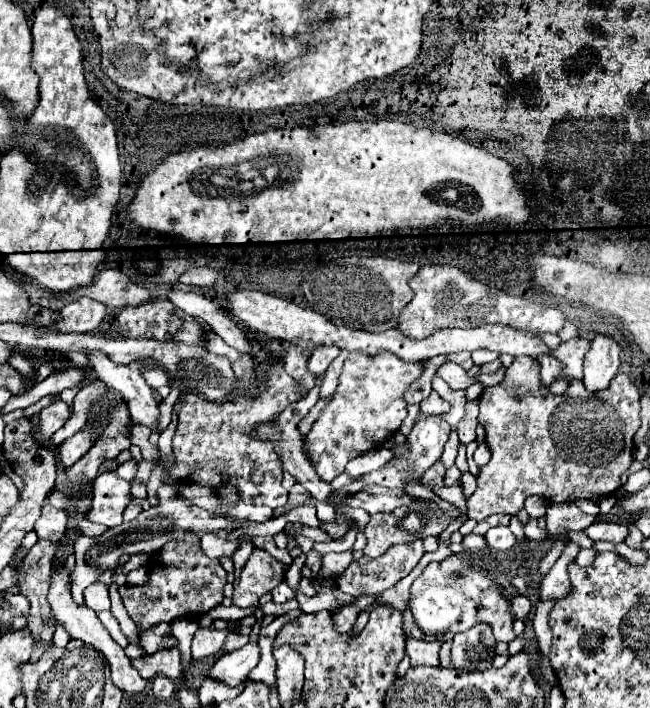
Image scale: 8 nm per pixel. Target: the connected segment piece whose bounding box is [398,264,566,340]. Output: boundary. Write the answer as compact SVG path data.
M422 266L416 276L410 278L410 286L414 290L414 298L400 312L398 330L412 340L422 340L442 328L478 328L496 322L530 332L558 334L566 322L566 316L560 308L544 306L528 298L512 296L504 290L490 288L488 284L474 280L466 270L456 266Z

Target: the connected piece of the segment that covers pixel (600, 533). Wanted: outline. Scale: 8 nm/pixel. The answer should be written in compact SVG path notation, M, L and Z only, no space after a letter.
M594 522L584 530L584 534L592 540L608 540L608 542L624 542L628 536L628 528L624 524L612 524L612 522Z

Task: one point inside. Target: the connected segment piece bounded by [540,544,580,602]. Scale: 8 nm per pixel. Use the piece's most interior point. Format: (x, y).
(555, 585)

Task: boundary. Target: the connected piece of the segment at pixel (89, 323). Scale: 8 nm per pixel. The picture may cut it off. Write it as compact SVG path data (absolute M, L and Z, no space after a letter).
M80 298L60 310L62 320L50 328L58 332L92 332L108 314L108 308L92 298Z

